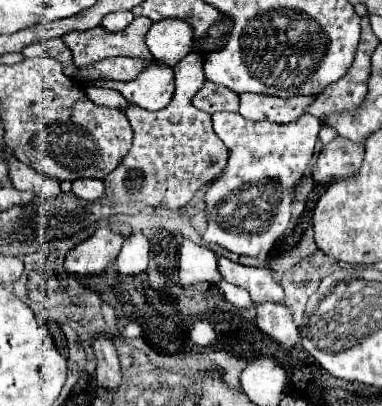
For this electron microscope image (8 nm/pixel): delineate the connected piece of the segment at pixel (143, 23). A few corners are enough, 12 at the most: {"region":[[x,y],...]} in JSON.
{"region":[[135,17],[125,31],[103,27],[63,35],[77,67],[105,57],[151,61],[145,35],[153,21]]}

